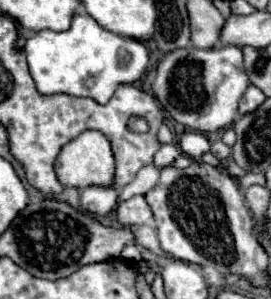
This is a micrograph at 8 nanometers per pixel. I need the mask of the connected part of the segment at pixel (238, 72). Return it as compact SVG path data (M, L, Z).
M220 46L210 50L178 48L164 54L156 68L152 92L162 108L180 124L198 132L216 132L228 128L238 114L238 100L248 88L248 76L238 46Z

